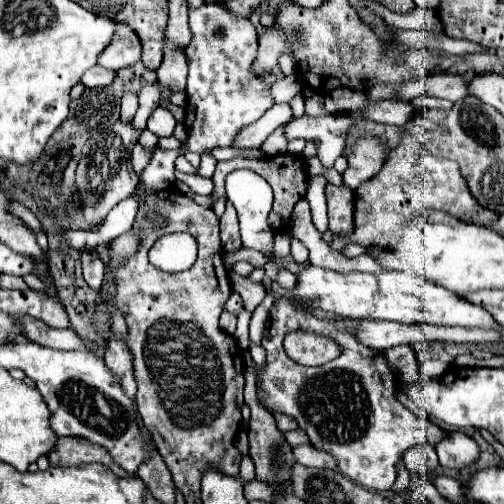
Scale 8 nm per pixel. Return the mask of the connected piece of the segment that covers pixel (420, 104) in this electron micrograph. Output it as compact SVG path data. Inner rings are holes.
M420 96L416 100L412 100L412 104L420 110L420 108L444 108L448 110L452 106L450 100L440 100L440 98L432 98L432 96Z

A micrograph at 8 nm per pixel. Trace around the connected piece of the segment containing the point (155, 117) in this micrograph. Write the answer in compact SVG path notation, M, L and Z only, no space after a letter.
M158 106L148 120L148 130L154 132L158 138L164 138L164 136L172 136L174 128L176 128L174 116L166 108Z

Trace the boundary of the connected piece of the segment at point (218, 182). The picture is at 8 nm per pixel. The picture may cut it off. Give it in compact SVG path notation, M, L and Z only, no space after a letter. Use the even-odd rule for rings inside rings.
M276 154L276 156L266 156L262 160L246 160L246 158L232 158L232 160L226 160L226 162L218 162L216 164L212 181L214 183L213 192L210 195L212 202L226 197L226 190L223 189L223 182L225 177L233 170L240 168L250 168L254 172L258 172L274 190L274 208L270 212L270 226L272 230L276 232L282 232L288 222L290 222L290 216L292 216L292 208L295 204L305 198L307 189L309 186L308 175L306 173L305 164L302 162L302 158L296 154Z

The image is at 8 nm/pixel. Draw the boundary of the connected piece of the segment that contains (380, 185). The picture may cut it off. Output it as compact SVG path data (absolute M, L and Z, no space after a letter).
M404 130L398 146L388 152L382 170L356 190L354 204L354 232L348 236L334 236L334 242L330 244L338 252L342 252L344 244L348 242L386 250L392 238L400 232L402 224L408 224L416 218L416 214L426 214L428 210L442 210L454 218L460 218L462 222L472 222L478 226L492 226L498 220L494 212L478 206L478 202L472 198L458 164L452 160L426 156L410 130Z

